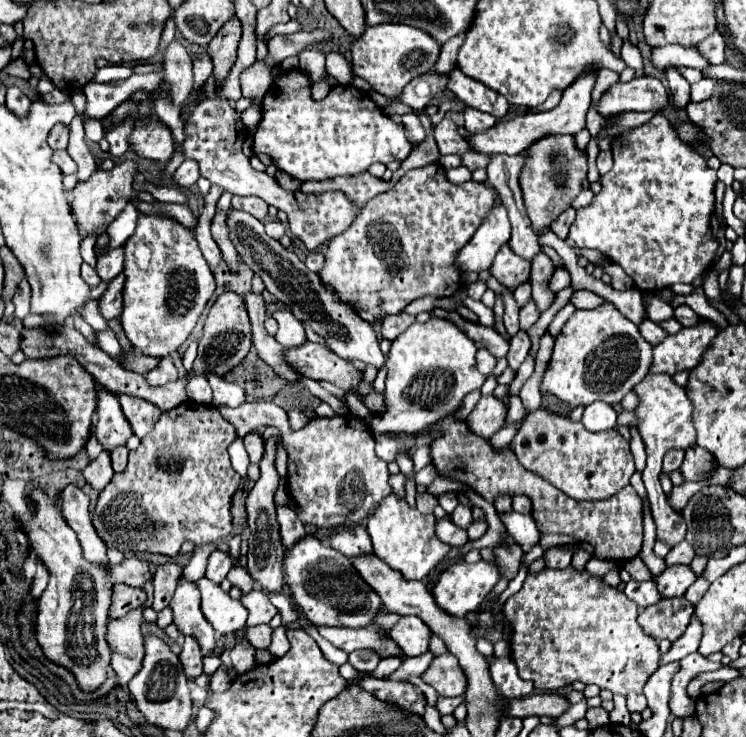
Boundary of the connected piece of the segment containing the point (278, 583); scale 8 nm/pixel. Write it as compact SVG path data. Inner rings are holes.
M270 438L270 440L266 440L266 452L260 462L260 480L256 482L256 486L252 488L252 492L246 500L250 538L248 541L242 540L240 550L241 555L246 555L248 552L248 574L268 594L278 594L278 592L282 592L282 586L284 586L284 574L282 574L284 546L280 540L276 508L274 508L274 492L278 488L278 474L274 468L274 456L276 456L276 442L274 442L274 438Z

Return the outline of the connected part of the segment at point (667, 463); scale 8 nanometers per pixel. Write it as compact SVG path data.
M672 450L672 452L666 452L666 456L664 456L664 468L662 468L662 472L664 472L664 474L670 474L670 472L678 470L678 468L682 466L684 452L686 452L686 450Z

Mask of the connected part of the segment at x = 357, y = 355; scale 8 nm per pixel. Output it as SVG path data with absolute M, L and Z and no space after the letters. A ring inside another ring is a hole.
M230 210L228 228L230 228L230 238L238 254L244 258L244 262L258 276L262 276L266 290L274 294L298 320L310 324L312 330L320 334L338 356L348 360L360 360L366 366L374 366L378 372L382 370L384 354L378 346L378 338L372 326L366 324L362 318L358 318L358 314L352 312L348 304L336 300L336 294L320 282L316 272L308 272L304 262L294 252L282 248L278 240L270 238L264 232L264 224L260 220L256 220L246 212Z

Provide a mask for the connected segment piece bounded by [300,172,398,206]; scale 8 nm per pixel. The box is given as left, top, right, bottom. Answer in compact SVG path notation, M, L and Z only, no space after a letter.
M362 172L362 174L354 174L354 176L334 176L334 178L322 181L308 180L308 182L302 184L300 190L304 190L306 194L318 194L326 192L326 190L340 190L350 200L364 206L376 194L392 188L396 178L398 178L398 172L394 174L394 178L390 182L384 182L380 178L374 178L368 172Z

